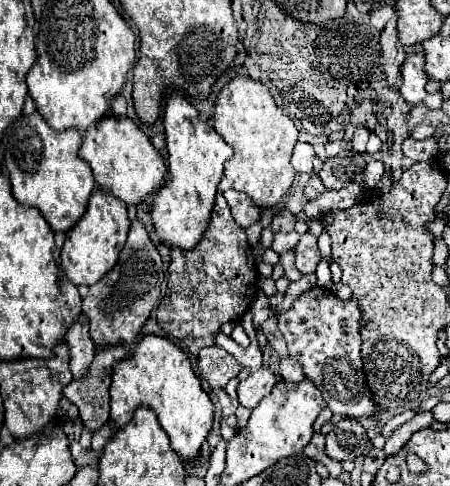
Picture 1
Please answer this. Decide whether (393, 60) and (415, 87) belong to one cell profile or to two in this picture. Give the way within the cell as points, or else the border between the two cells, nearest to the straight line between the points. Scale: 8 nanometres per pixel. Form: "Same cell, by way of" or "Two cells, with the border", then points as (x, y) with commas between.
Two cells, with the border (397, 89), (397, 87), (399, 86), (399, 81), (401, 81), (400, 68), (402, 67), (404, 60), (406, 59), (406, 55)

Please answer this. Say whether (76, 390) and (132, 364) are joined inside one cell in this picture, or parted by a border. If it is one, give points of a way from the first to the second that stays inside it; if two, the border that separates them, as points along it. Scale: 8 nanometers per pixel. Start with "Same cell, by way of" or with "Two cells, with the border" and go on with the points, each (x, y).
Two cells, with the border (110, 422), (111, 395), (109, 393), (109, 387), (111, 387), (112, 366), (115, 363), (121, 362), (123, 359), (125, 359), (129, 351)

